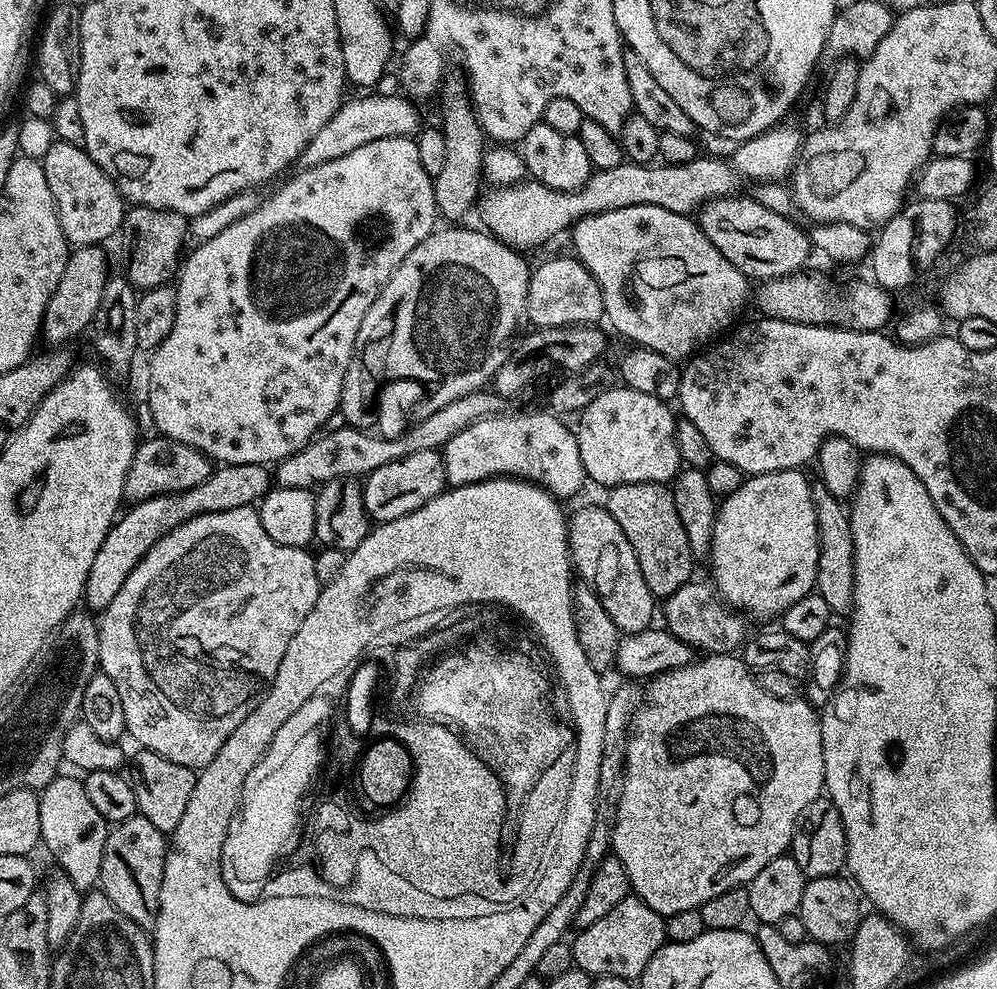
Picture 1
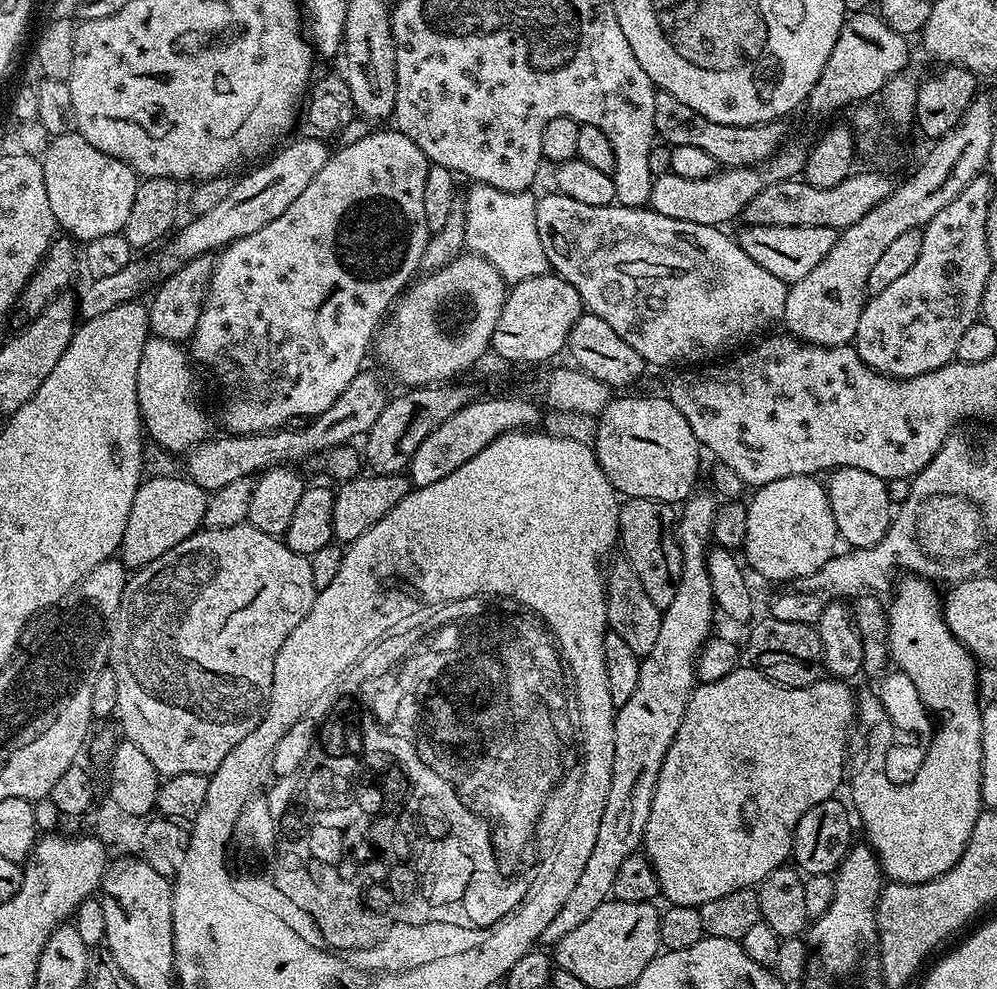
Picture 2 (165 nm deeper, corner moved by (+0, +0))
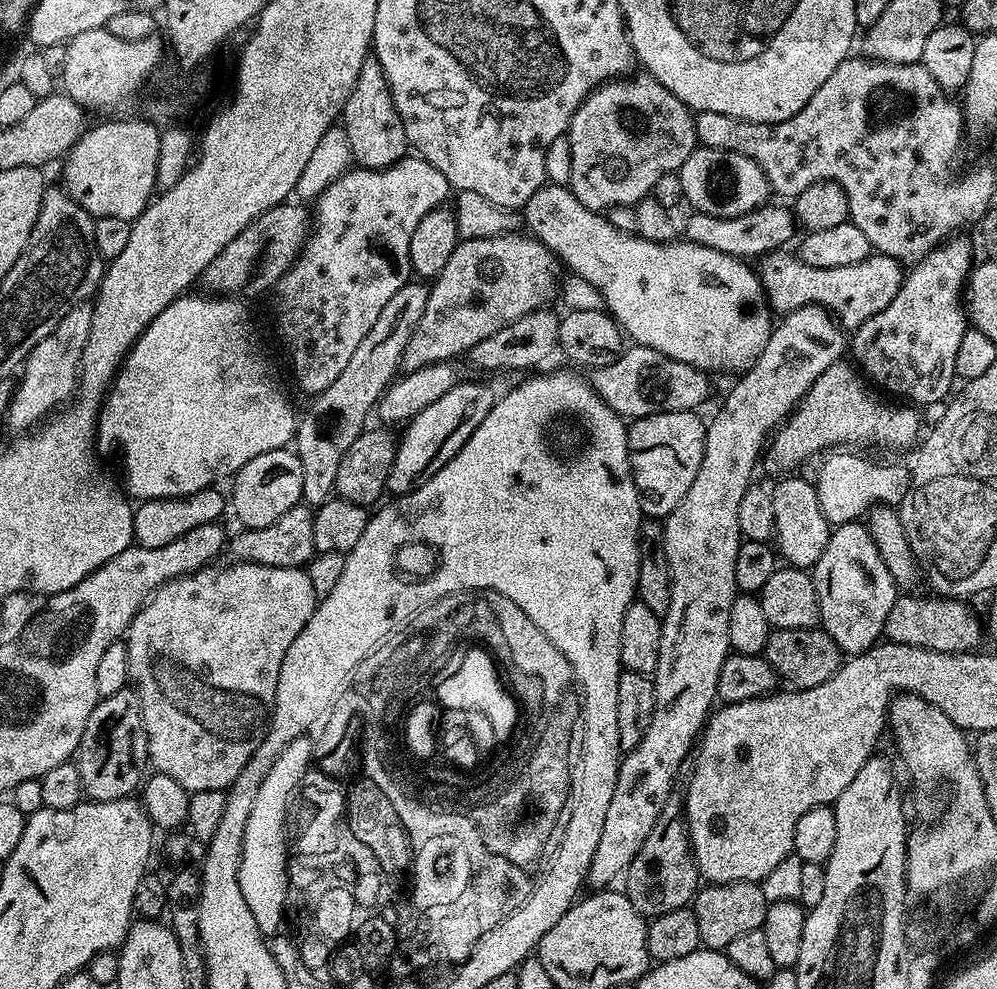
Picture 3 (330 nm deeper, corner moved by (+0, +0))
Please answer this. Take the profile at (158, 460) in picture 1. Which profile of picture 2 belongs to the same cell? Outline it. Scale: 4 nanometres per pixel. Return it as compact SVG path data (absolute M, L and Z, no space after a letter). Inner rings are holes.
M362 370L359 374L353 378L350 382L350 386L346 386L346 390L342 390L342 394L338 394L338 398L334 402L334 406L330 406L325 410L320 416L311 417L307 421L308 424L305 428L296 428L300 426L285 426L282 428L276 429L274 432L259 432L258 434L250 434L249 436L234 436L231 434L220 434L220 437L215 440L215 438L209 438L207 440L202 441L201 444L195 444L193 448L189 448L186 455L183 457L184 460L184 468L183 471L186 473L187 479L194 481L198 487L203 488L205 492L211 494L217 492L222 486L227 486L228 483L234 482L237 478L246 478L247 476L255 477L257 474L266 471L267 468L275 468L277 466L286 466L291 462L296 462L292 460L300 460L306 456L314 456L318 452L324 452L323 454L329 453L334 448L343 448L345 446L351 445L353 443L352 439L357 436L357 438L363 437L368 433L370 429L374 426L374 422L378 422L378 414L382 414L382 410L384 409L384 405L388 403L390 396L389 393L384 393L384 384L379 380L378 377L375 376L374 373L368 372L369 370Z

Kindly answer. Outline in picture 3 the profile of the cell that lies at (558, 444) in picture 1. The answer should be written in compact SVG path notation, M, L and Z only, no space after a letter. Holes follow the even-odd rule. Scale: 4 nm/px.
M458 382L442 398L438 398L438 402L426 406L426 410L407 421L403 429L405 432L401 431L398 436L394 466L390 466L386 485L387 491L392 492L393 497L405 496L434 478L434 474L438 474L438 470L442 470L442 466L446 466L446 462L450 462L450 458L454 458L454 454L458 454L458 450L466 446L470 434L474 434L474 430L482 426L482 420L486 418L486 414L490 414L497 399L497 393L492 393L484 384Z

